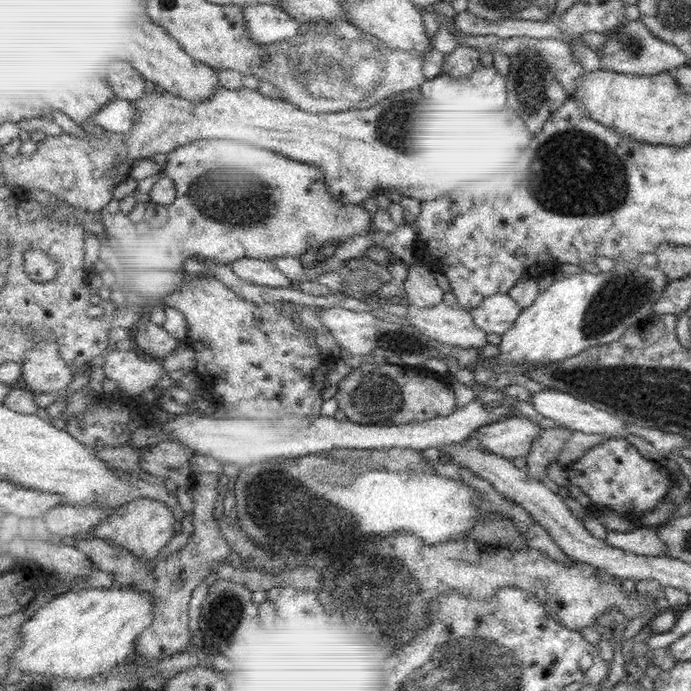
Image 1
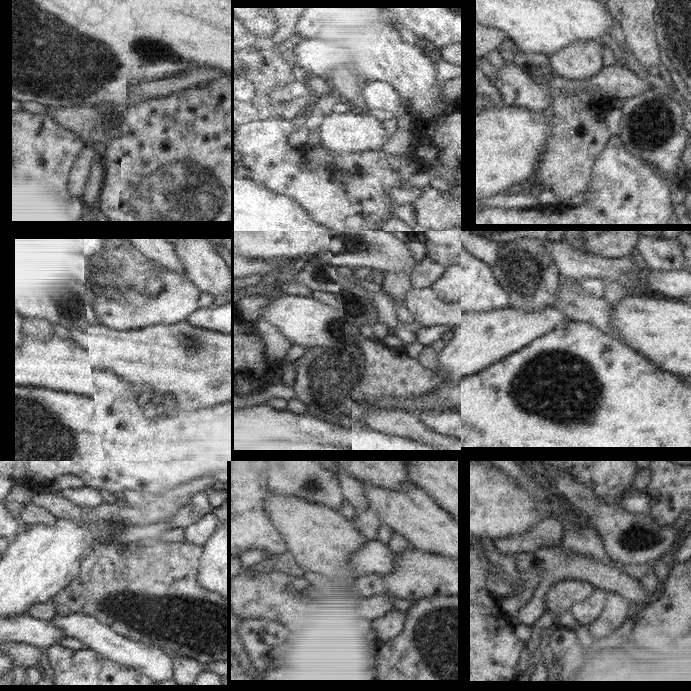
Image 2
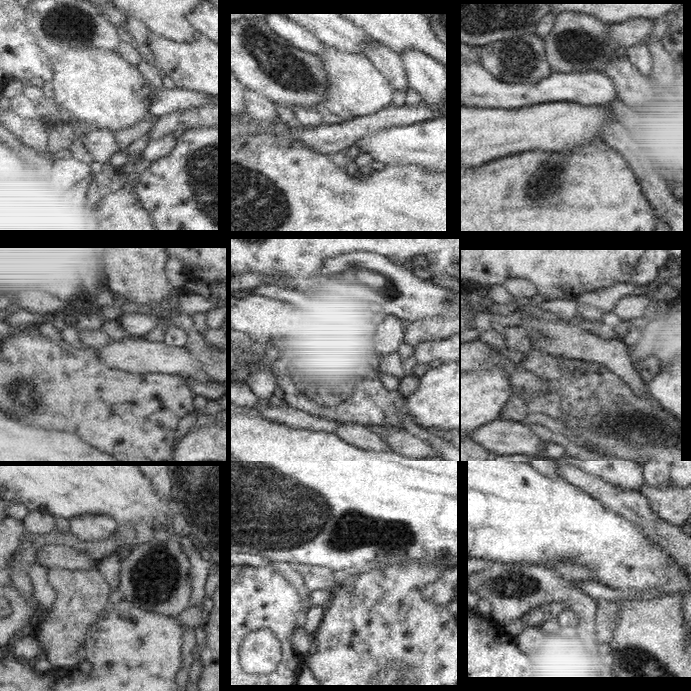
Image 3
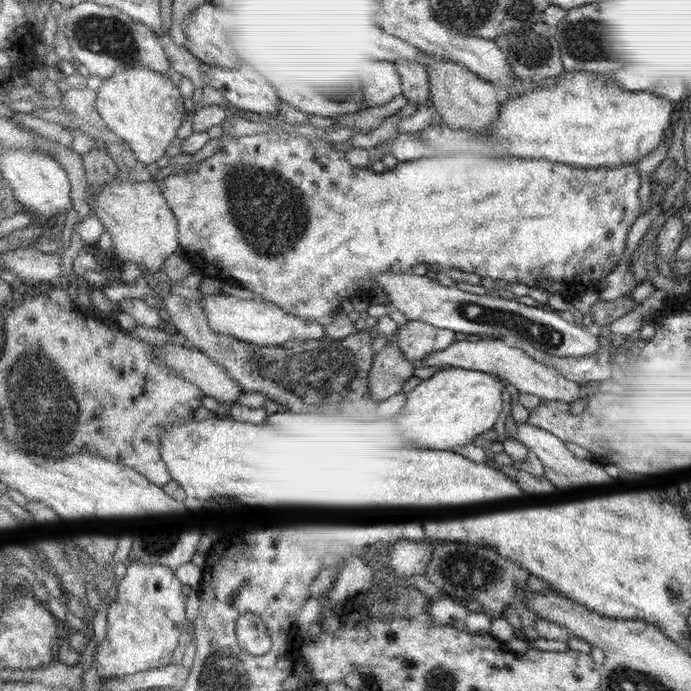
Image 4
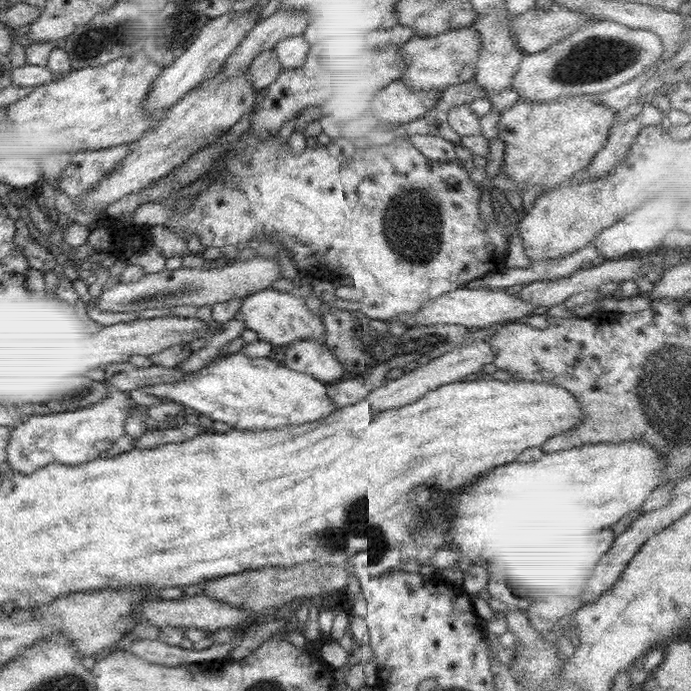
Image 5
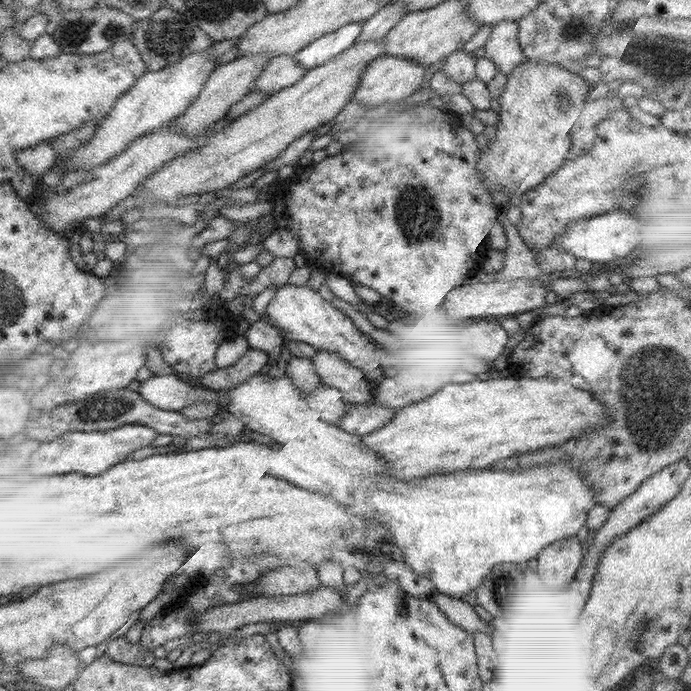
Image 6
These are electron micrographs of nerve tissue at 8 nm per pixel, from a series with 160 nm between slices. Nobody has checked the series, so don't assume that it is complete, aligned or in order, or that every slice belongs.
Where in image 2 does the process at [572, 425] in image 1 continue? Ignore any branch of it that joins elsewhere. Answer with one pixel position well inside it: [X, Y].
[154, 662]

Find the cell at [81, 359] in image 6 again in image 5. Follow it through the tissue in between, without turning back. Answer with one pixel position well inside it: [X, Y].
[118, 341]

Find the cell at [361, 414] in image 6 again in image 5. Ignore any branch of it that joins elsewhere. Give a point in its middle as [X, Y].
[347, 392]

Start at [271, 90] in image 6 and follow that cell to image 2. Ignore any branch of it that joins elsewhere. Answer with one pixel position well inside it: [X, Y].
[134, 292]

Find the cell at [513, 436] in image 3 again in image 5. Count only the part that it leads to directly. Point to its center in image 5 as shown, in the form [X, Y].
[70, 437]

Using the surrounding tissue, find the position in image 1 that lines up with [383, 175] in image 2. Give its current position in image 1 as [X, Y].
[186, 403]

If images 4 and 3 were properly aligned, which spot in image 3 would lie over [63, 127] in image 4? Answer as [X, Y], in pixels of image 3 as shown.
[33, 124]

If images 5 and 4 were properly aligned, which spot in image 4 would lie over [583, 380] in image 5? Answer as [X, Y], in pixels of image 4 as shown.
[128, 397]

